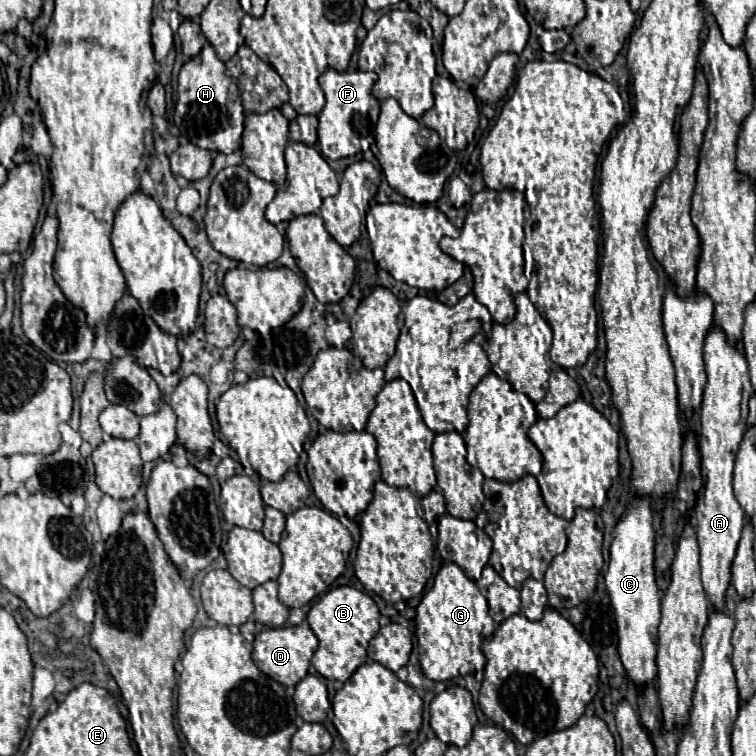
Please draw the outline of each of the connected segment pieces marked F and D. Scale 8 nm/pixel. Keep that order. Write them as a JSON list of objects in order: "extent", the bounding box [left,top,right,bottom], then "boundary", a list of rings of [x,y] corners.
[{"extent":[319,69,377,159],"boundary":[[[327,69],[319,75],[319,85],[325,93],[325,107],[319,113],[319,151],[325,159],[343,159],[355,157],[361,150],[361,137],[355,131],[353,121],[369,123],[369,109],[371,109],[371,87],[375,85],[377,77],[371,71],[344,71],[337,73]]]},{"extent":[253,621,319,687],"boundary":[[[303,621],[301,625],[295,625],[295,627],[265,629],[253,641],[253,661],[265,675],[275,679],[277,683],[281,683],[285,687],[295,687],[307,675],[311,657],[317,647],[319,647],[319,641],[307,621]]]}]

